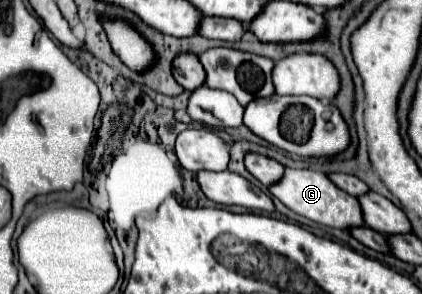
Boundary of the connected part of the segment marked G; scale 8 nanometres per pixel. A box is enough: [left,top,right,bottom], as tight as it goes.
[269,169,365,229]

